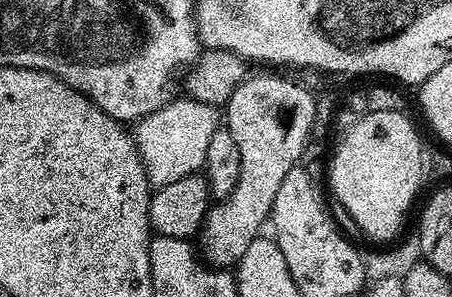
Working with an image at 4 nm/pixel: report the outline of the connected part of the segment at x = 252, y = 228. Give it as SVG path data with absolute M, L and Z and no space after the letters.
M251 77L241 81L226 102L226 125L242 155L238 183L228 197L217 200L204 214L198 233L203 260L212 267L235 267L246 255L246 247L261 236L260 228L265 228L272 216L274 195L278 195L282 179L297 166L296 160L305 156L316 114L316 97L302 86L284 77Z

